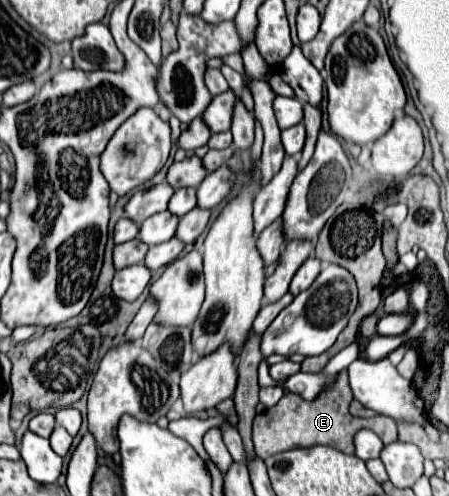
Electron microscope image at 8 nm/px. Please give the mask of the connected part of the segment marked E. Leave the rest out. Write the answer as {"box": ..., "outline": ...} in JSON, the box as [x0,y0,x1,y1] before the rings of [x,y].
{"box":[253,371,399,459],"outline":[[[341,371],[335,383],[329,387],[329,391],[319,393],[319,397],[315,397],[313,401],[305,401],[295,393],[285,393],[275,407],[257,415],[253,421],[253,443],[255,443],[257,457],[267,459],[279,451],[289,451],[295,447],[313,447],[313,445],[329,445],[347,455],[353,455],[355,453],[353,439],[355,439],[355,433],[361,429],[371,429],[381,437],[385,445],[399,441],[395,421],[383,415],[377,415],[371,419],[353,417],[349,413],[351,401],[353,401],[353,395],[347,381],[347,371]]]}

